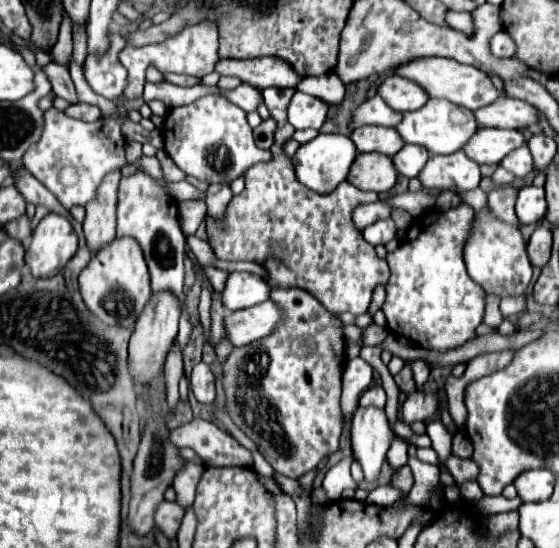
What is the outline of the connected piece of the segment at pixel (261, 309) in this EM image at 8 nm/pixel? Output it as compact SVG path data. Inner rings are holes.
M267 299L265 303L233 311L229 317L225 317L225 337L235 347L247 345L261 337L267 337L275 329L279 319L281 311L271 299Z

